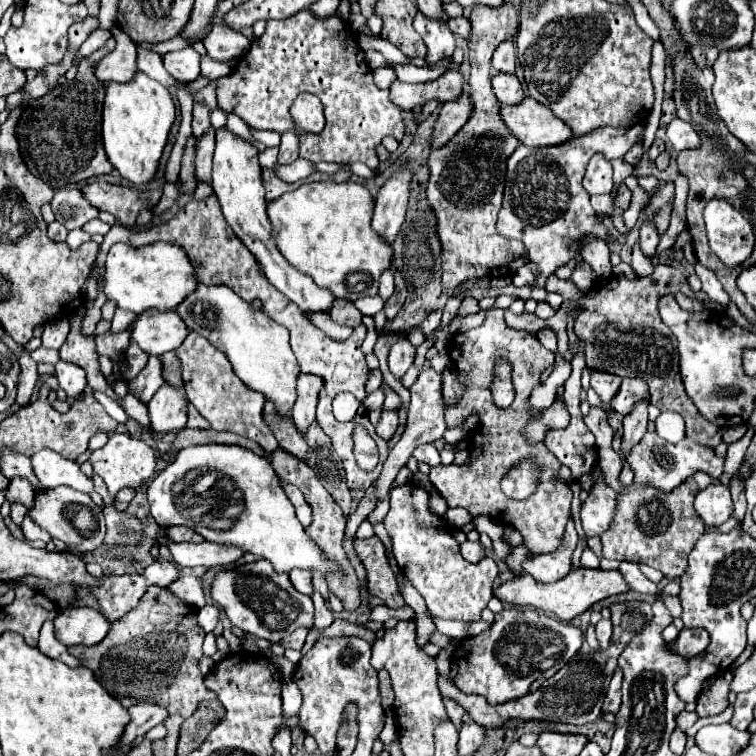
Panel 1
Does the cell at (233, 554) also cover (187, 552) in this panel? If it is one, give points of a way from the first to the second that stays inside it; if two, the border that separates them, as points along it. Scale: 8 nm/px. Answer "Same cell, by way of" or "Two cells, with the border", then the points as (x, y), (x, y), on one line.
Same cell, by way of (210, 555)

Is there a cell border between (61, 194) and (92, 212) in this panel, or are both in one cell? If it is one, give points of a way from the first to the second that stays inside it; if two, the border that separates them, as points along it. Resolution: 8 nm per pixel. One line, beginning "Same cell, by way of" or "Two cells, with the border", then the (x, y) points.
Same cell, by way of (77, 200)

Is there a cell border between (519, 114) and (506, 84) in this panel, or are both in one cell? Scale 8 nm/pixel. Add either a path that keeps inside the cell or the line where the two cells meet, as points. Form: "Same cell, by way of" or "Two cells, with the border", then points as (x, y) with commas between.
Two cells, with the border (501, 104), (509, 106), (519, 105), (520, 103), (522, 103), (525, 97)

